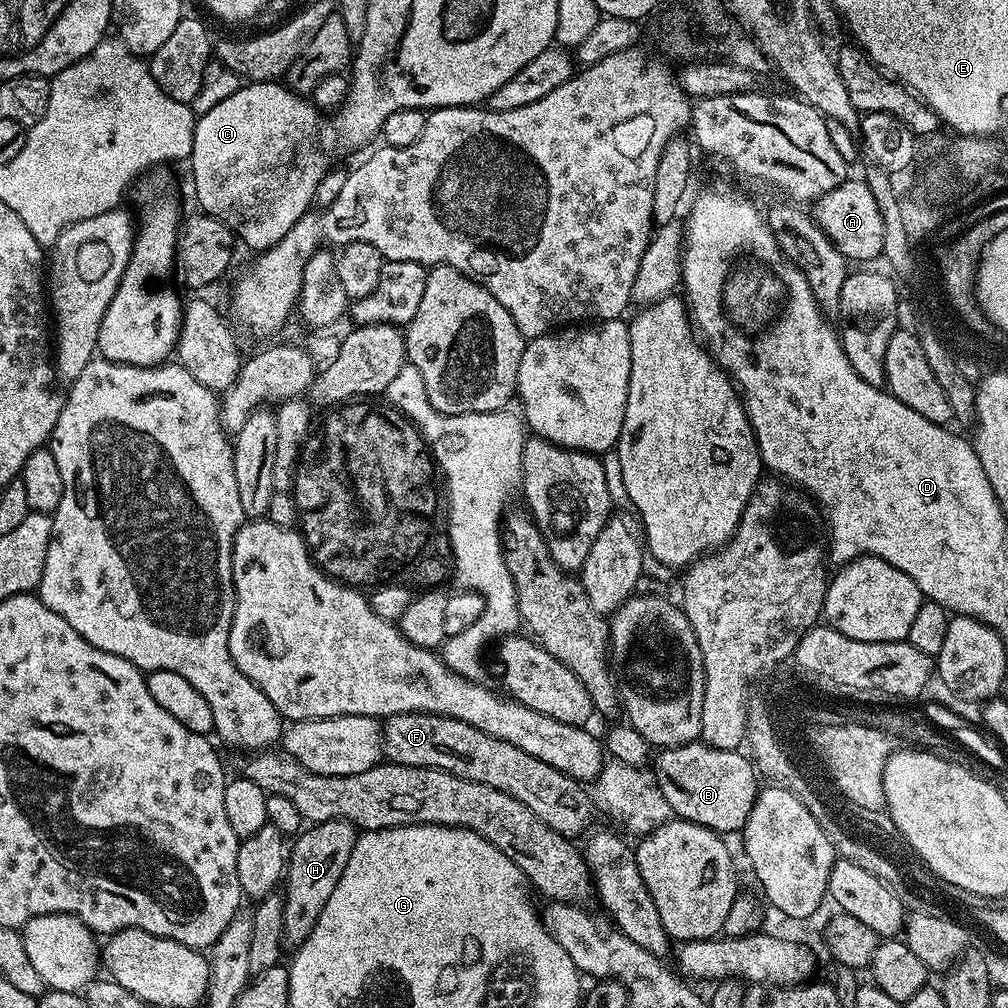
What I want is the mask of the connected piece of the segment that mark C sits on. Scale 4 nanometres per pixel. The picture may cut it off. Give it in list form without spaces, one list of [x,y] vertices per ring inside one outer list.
[[[280,82],[245,83],[214,110],[206,110],[196,121],[190,157],[199,211],[224,223],[240,244],[253,248],[256,254],[286,238],[294,222],[313,207],[318,184],[330,169],[320,145],[320,117],[320,108],[311,99],[296,95]]]

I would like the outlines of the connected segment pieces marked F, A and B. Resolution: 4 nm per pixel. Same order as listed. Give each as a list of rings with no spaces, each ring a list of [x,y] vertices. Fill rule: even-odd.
[[[403,712],[387,717],[382,724],[382,752],[389,761],[402,766],[437,768],[440,771],[452,772],[458,778],[496,787],[512,795],[518,802],[522,802],[522,805],[528,806],[542,822],[564,837],[576,838],[576,835],[591,822],[592,814],[594,815],[593,804],[581,781],[554,770],[554,766],[546,766],[546,762],[526,754],[526,750],[518,750],[518,746],[510,746],[510,742],[487,736],[482,730],[449,716],[429,712]]]
[[[863,179],[843,180],[837,188],[822,194],[814,204],[814,219],[848,262],[881,259],[884,251],[882,210]]]
[[[703,742],[679,744],[655,753],[655,784],[671,813],[683,820],[706,826],[711,832],[739,833],[750,818],[758,791],[758,772],[743,751],[718,750]]]

